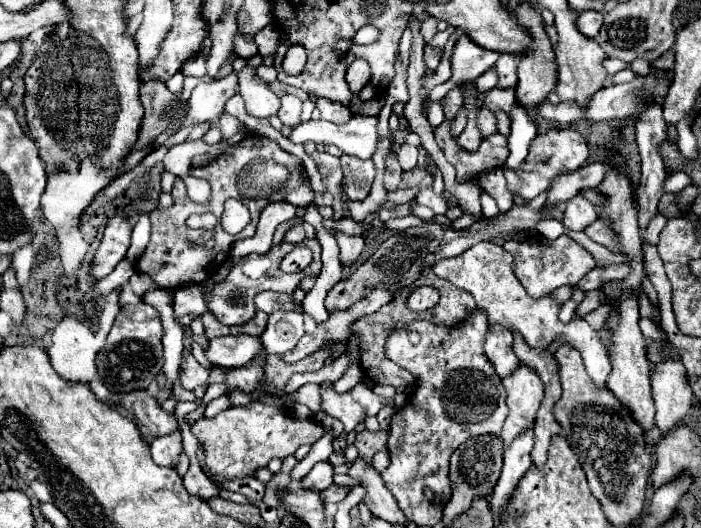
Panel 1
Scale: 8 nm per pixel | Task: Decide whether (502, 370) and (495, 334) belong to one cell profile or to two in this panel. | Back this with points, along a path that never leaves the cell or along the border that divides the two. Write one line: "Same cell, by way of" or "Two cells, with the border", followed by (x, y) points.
Same cell, by way of (502, 351)

